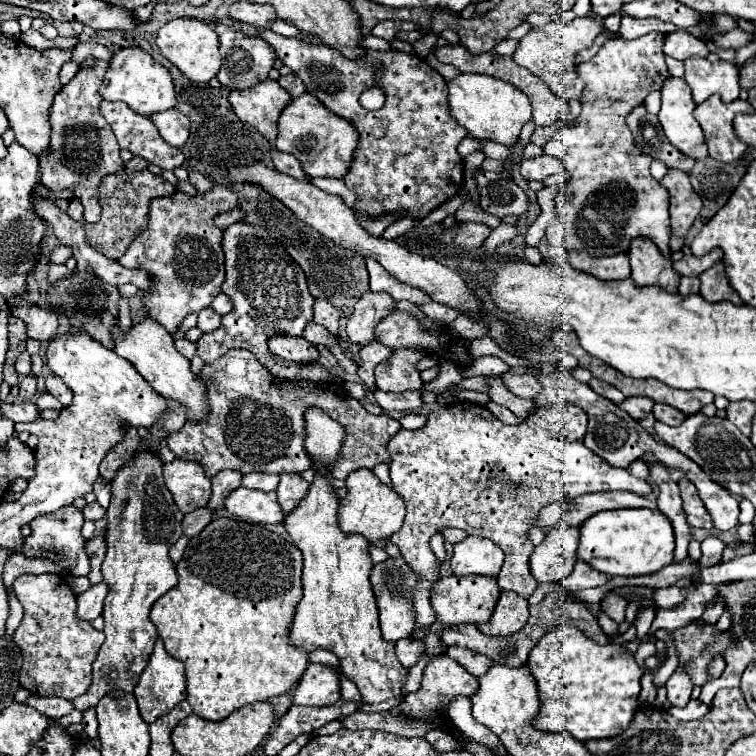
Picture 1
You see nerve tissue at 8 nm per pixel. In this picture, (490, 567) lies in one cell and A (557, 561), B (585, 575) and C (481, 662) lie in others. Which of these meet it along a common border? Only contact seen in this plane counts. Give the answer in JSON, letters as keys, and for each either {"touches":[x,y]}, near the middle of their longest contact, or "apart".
{"A":"apart","B":"apart","C":"apart"}

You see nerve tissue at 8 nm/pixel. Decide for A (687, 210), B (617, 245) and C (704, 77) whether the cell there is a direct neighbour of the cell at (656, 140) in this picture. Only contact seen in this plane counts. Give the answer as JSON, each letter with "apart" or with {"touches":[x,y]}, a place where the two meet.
{"A":{"touches":[678,169]},"B":{"touches":[632,134]},"C":"apart"}

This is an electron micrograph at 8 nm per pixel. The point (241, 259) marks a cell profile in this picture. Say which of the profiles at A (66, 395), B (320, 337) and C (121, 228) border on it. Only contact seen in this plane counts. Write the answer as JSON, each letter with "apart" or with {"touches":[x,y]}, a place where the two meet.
{"A":"apart","B":{"touches":[305,325]},"C":"apart"}

